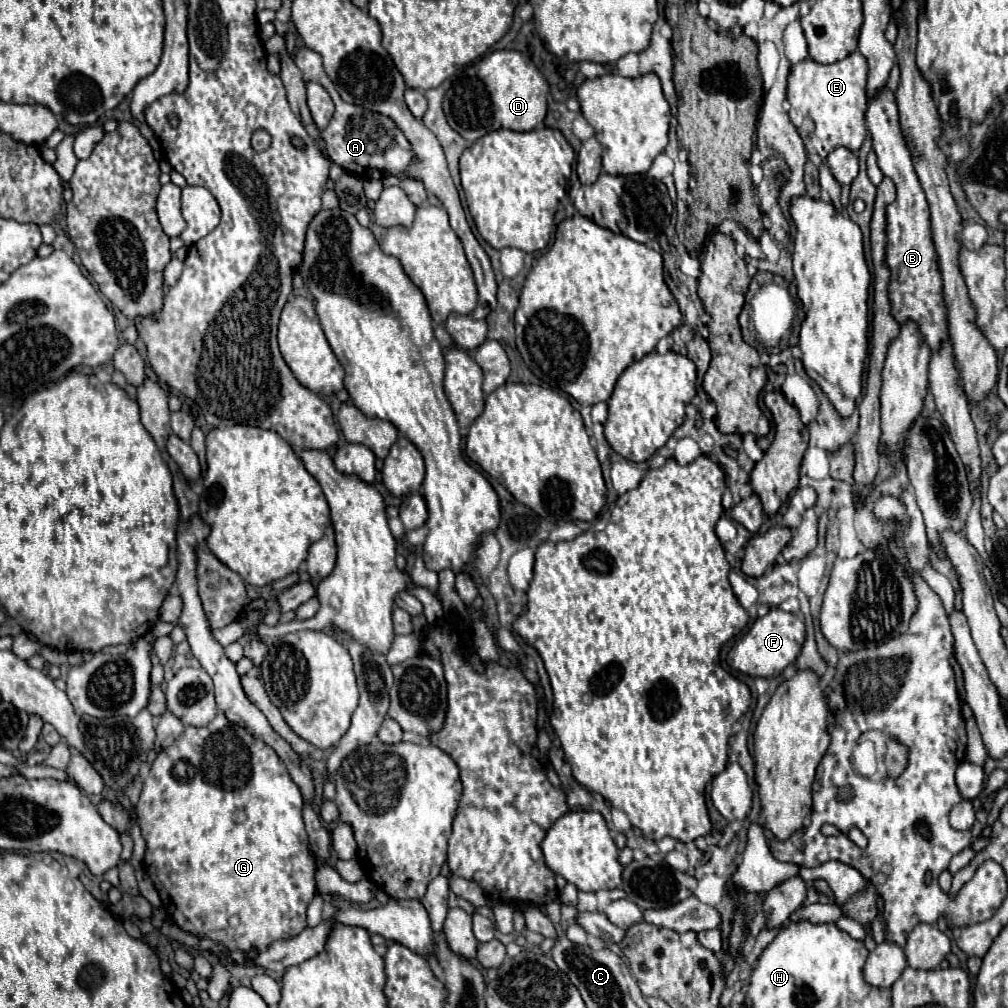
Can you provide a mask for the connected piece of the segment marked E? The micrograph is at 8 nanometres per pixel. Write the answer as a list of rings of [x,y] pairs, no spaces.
[[[853,51],[841,61],[835,63],[815,63],[813,59],[803,59],[791,67],[787,77],[787,101],[789,101],[789,117],[793,125],[799,129],[803,125],[803,117],[813,121],[813,131],[803,139],[805,149],[809,153],[817,153],[827,157],[829,151],[843,145],[851,151],[857,151],[865,137],[865,111],[867,111],[867,59],[859,51]]]

